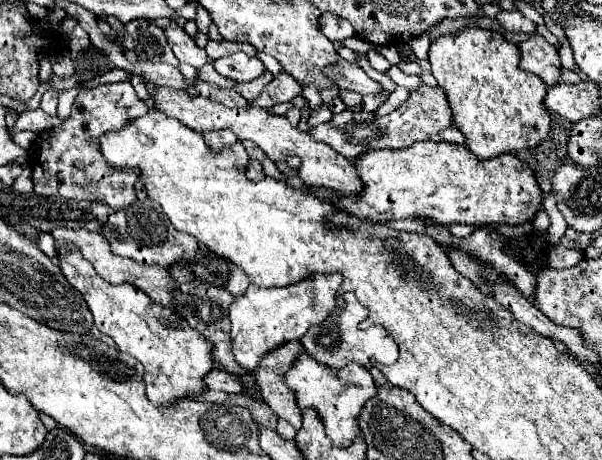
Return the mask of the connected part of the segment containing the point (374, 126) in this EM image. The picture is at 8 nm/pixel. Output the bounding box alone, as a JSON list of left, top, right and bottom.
[311,87,451,159]

